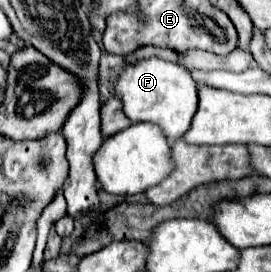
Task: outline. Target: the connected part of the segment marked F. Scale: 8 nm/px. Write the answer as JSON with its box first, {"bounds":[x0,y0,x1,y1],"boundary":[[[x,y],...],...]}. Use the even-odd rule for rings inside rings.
{"bounds":[115,56,197,140],"boundary":[[[157,56],[139,60],[135,64],[127,64],[117,80],[115,80],[115,94],[123,102],[123,112],[133,122],[153,122],[163,128],[167,138],[177,140],[185,134],[191,124],[191,118],[197,110],[197,84],[193,82],[191,74],[167,60]]]}

